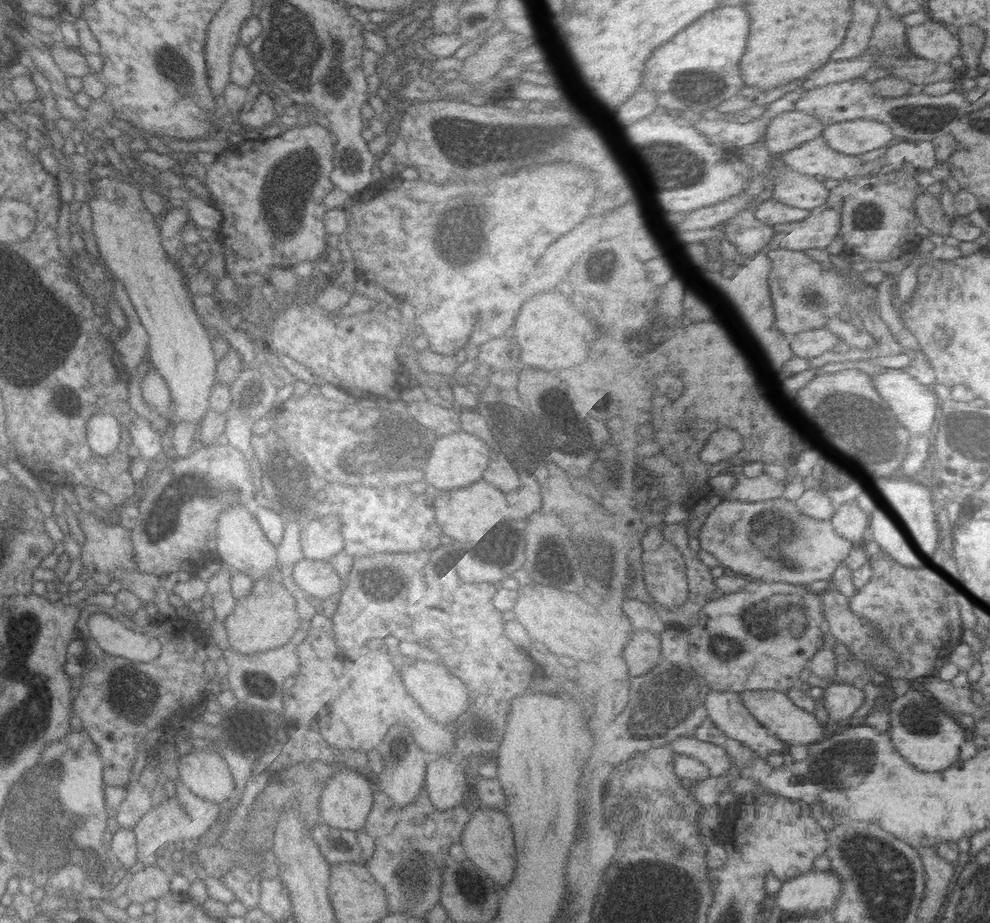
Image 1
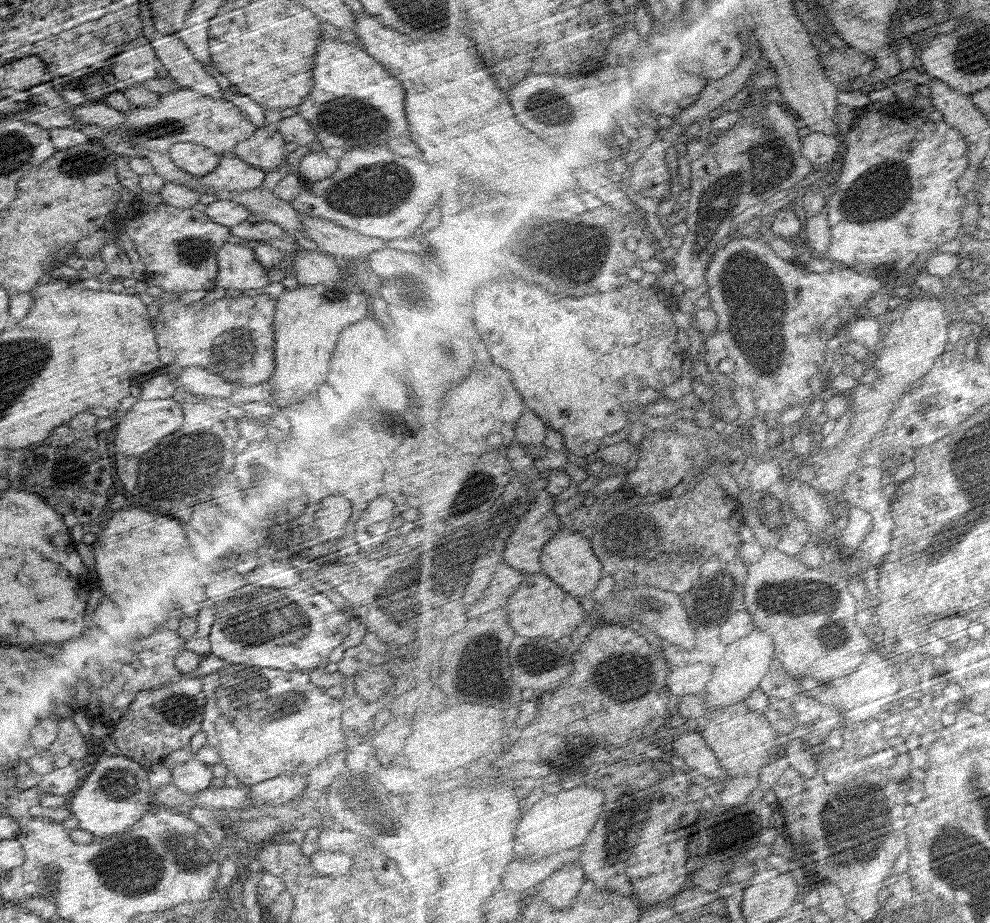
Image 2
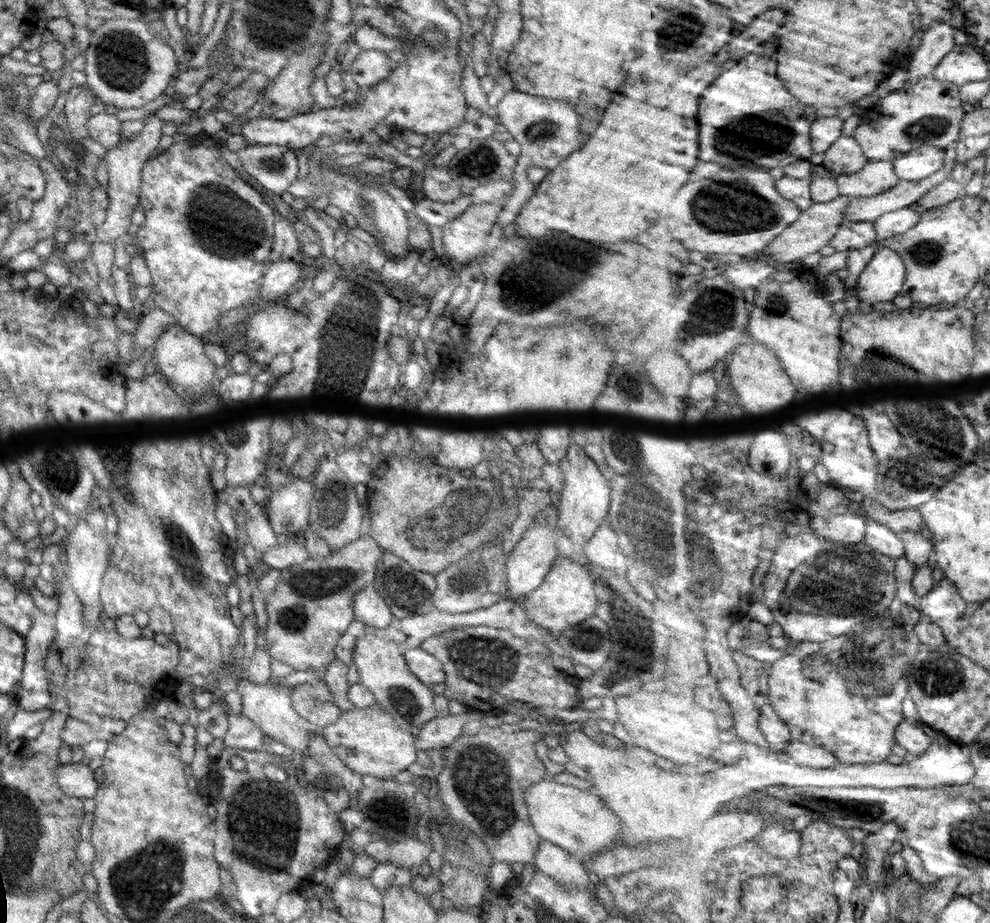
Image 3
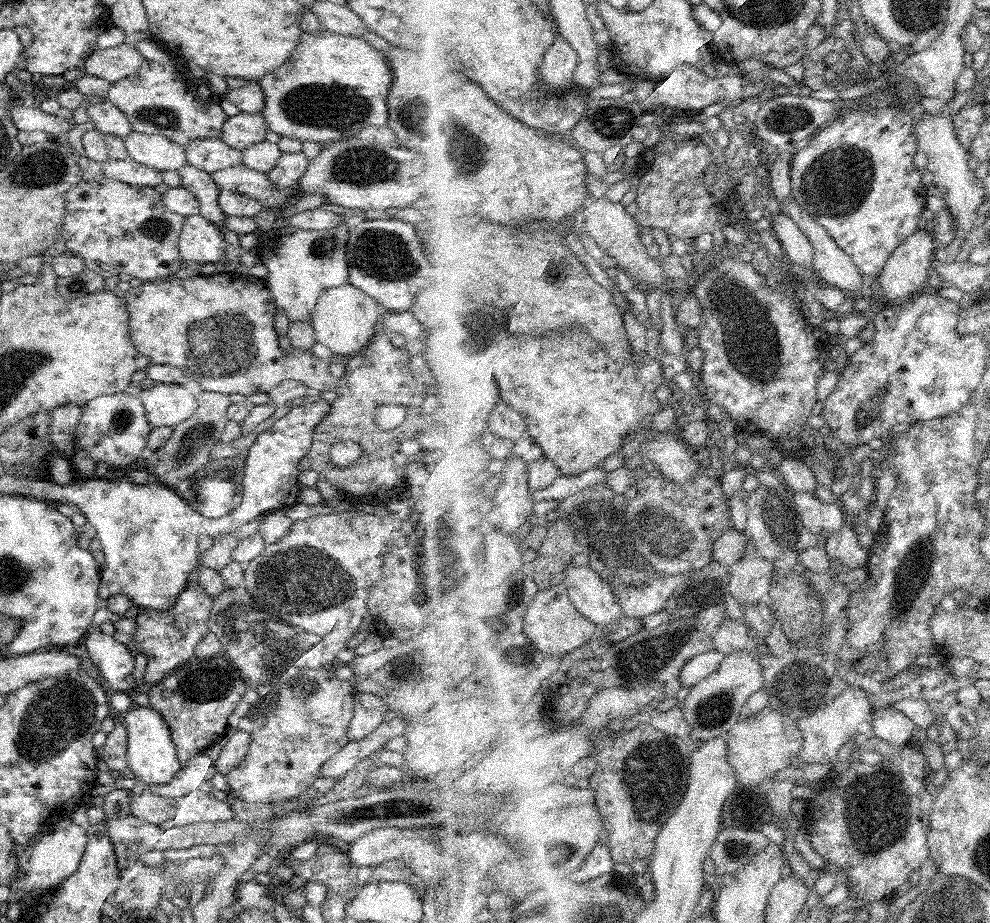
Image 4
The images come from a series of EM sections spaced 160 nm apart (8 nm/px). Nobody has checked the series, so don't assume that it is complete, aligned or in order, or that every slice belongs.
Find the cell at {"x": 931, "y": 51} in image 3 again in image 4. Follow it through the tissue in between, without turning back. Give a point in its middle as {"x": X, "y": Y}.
{"x": 126, "y": 13}

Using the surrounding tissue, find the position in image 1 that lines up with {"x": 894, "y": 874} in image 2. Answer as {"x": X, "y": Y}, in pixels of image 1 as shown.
{"x": 93, "y": 755}

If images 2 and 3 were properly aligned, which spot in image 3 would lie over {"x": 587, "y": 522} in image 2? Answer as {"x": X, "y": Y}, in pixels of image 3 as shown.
{"x": 516, "y": 497}

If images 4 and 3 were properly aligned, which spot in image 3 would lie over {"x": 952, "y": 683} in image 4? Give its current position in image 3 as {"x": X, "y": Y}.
{"x": 179, "y": 711}

